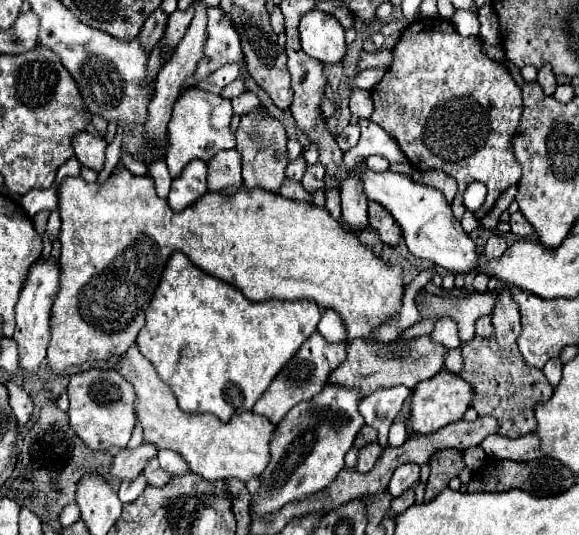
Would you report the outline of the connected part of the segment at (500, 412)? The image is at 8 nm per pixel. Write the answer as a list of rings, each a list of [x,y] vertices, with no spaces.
[[[501,289],[491,315],[494,327],[491,337],[473,337],[469,343],[461,345],[463,351],[463,371],[461,377],[473,387],[471,407],[481,415],[497,419],[497,433],[503,437],[517,439],[525,433],[535,433],[537,419],[533,417],[533,407],[551,399],[553,387],[547,383],[543,371],[529,367],[519,349],[517,335],[521,331],[519,307],[507,289]]]

